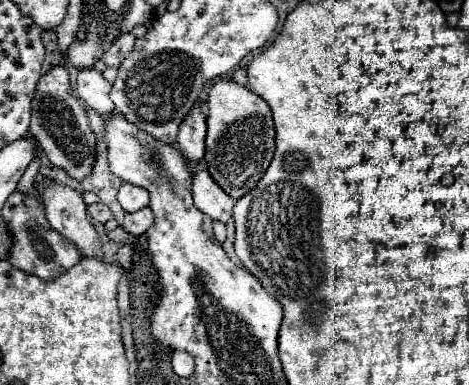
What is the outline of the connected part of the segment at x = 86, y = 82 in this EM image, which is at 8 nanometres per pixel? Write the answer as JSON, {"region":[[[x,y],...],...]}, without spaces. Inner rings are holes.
{"region":[[[85,67],[79,71],[77,95],[85,99],[85,103],[93,107],[97,113],[101,113],[103,117],[115,109],[113,103],[109,101],[109,89],[111,89],[111,83],[95,67]]]}

